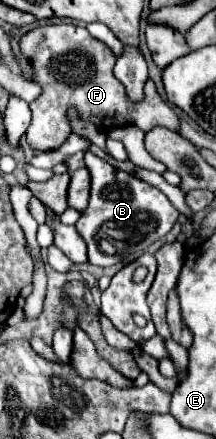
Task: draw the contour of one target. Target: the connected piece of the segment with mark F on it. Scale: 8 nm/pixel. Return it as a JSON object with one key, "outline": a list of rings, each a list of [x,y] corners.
{"outline":[[[65,23],[35,27],[21,37],[19,47],[33,67],[31,79],[43,89],[43,93],[29,103],[32,119],[25,135],[34,150],[55,149],[69,137],[69,109],[75,109],[83,121],[93,123],[101,133],[109,133],[123,125],[135,125],[141,131],[151,131],[159,125],[179,131],[179,117],[167,103],[163,103],[151,79],[145,83],[143,103],[135,103],[135,107],[127,103],[127,91],[123,91],[123,83],[113,75],[115,53],[103,41],[93,39],[85,27]]]}

